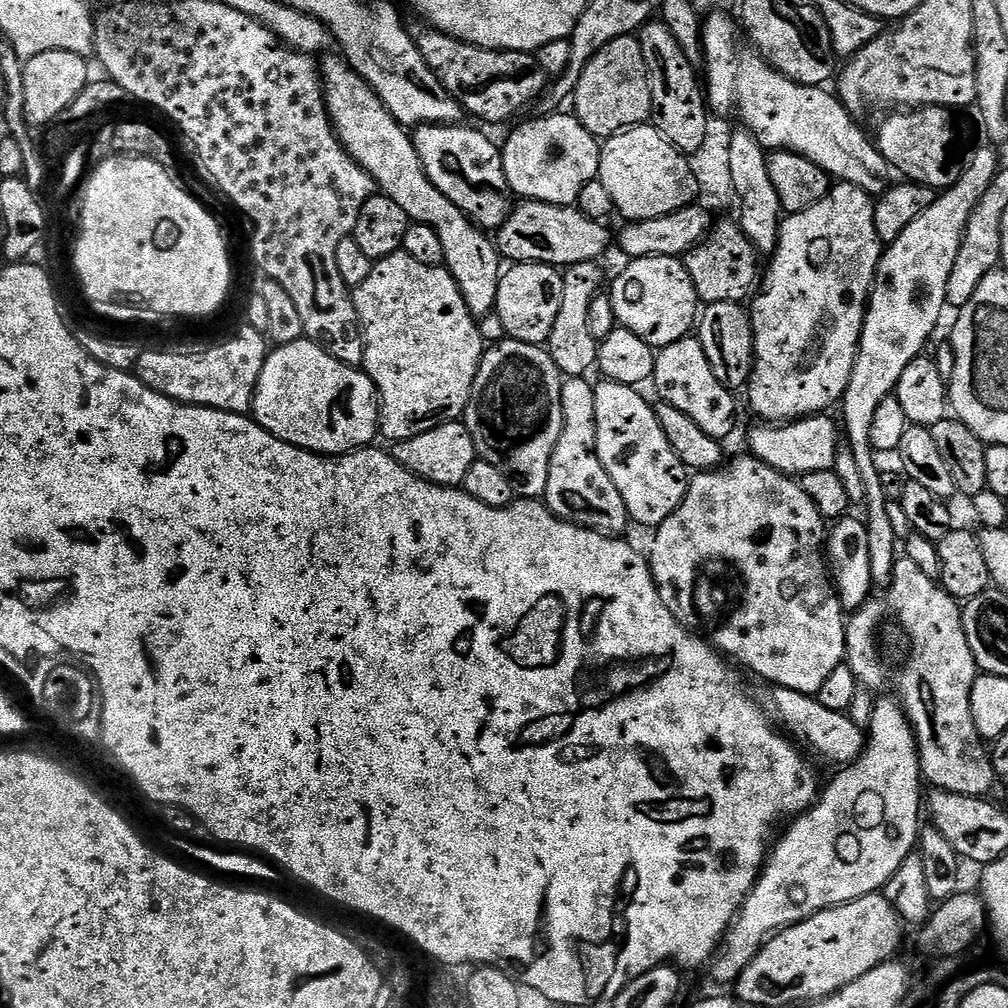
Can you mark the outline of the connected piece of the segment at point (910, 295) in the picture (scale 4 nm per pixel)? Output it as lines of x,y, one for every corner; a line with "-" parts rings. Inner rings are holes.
987,146
988,148
980,148
972,156
972,161
967,161
966,167
961,171
960,176
955,182
946,189
943,189
937,195
936,201
926,209
921,216
914,218
914,222
910,222
910,226
906,226
906,230
902,230
902,234
898,234
898,238
893,244
887,245
883,249
880,265
876,268
876,281
872,284
872,294
868,297
868,310
864,314
864,329
860,335
860,349
856,355
856,361
854,362
854,370
850,374
850,382
846,386
846,394
842,401
842,409
844,408
844,424
842,420
842,432
848,435
846,440
846,447
854,454
854,462
858,462
858,470
862,473
862,482
866,485
866,509
868,508
868,516
866,515
866,523
868,525
868,537
870,538
870,570
872,571
872,579
877,585
886,586
892,581
892,571
896,565
898,559
898,537
894,534
894,526
890,526
890,518
886,514
886,506
889,500
883,496
882,490
882,478
880,477
881,469
876,468
877,457
874,455
874,449
872,446
872,427
874,426
874,414
878,414
878,406
882,406
882,402
887,396
893,395
896,390
896,383
898,378
902,378
902,370
906,370
906,366
910,366
910,362
914,362
914,358
921,355
923,347
926,346
928,341
933,339
932,331
936,328
936,323
940,320
940,315
946,312
946,282
950,282
950,274
954,270
954,258
958,258
958,250
960,249
960,240
964,236
966,226
970,222
970,214
978,206
978,202
982,200
982,194
986,194
986,190
990,190
990,182
994,182
996,173
1001,171
1002,164
1000,164
1000,156
995,147

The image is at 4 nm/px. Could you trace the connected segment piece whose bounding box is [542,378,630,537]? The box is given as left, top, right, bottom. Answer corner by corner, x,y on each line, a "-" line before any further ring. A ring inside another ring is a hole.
568,378
562,383
562,434
558,438
558,446
554,446
554,454
550,458
550,474
542,500
559,520
569,520
571,524
577,524
583,528
593,528
595,532
619,537
630,527
630,521
626,502
622,502
622,494
618,494
618,486
614,486
614,482
610,482
610,474
606,474
606,466
602,466
596,453
595,393
593,381
588,381
588,378

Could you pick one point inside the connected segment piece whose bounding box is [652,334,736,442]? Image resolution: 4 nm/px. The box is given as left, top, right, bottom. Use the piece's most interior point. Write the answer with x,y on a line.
683,378

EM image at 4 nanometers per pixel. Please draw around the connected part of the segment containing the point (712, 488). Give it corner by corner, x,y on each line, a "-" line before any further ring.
751,454
731,460
721,464
719,468
712,469
711,472
695,473
689,479
688,489
678,510
674,510
674,514
670,514
670,518
666,518
661,522
660,527
655,529
653,536
656,537
652,540
652,552
650,551
652,577
656,579
656,587
660,589
662,599
672,602
675,601
676,588
692,590
696,587
700,572
698,570
707,560
729,560
744,579
744,601
741,602
740,609
729,618
728,625
717,634
716,640
714,639
715,647
721,653
731,657
741,669
749,668
754,675
769,680
769,685
804,692
807,696
815,696
818,690
822,690
826,678
830,678
830,674
834,674
834,670
846,660
846,613
840,605
840,598
830,575
829,565
826,563
826,521
821,516
818,506
814,506
810,498
806,498
806,490
802,490
802,486
793,477
774,470
766,462
762,462
757,456

